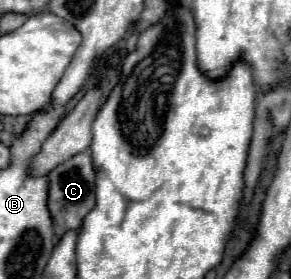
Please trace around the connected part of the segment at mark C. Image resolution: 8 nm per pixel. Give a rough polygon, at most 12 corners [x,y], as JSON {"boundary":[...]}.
{"boundary":[[87,152],[49,172],[55,232],[79,230],[95,206]]}

